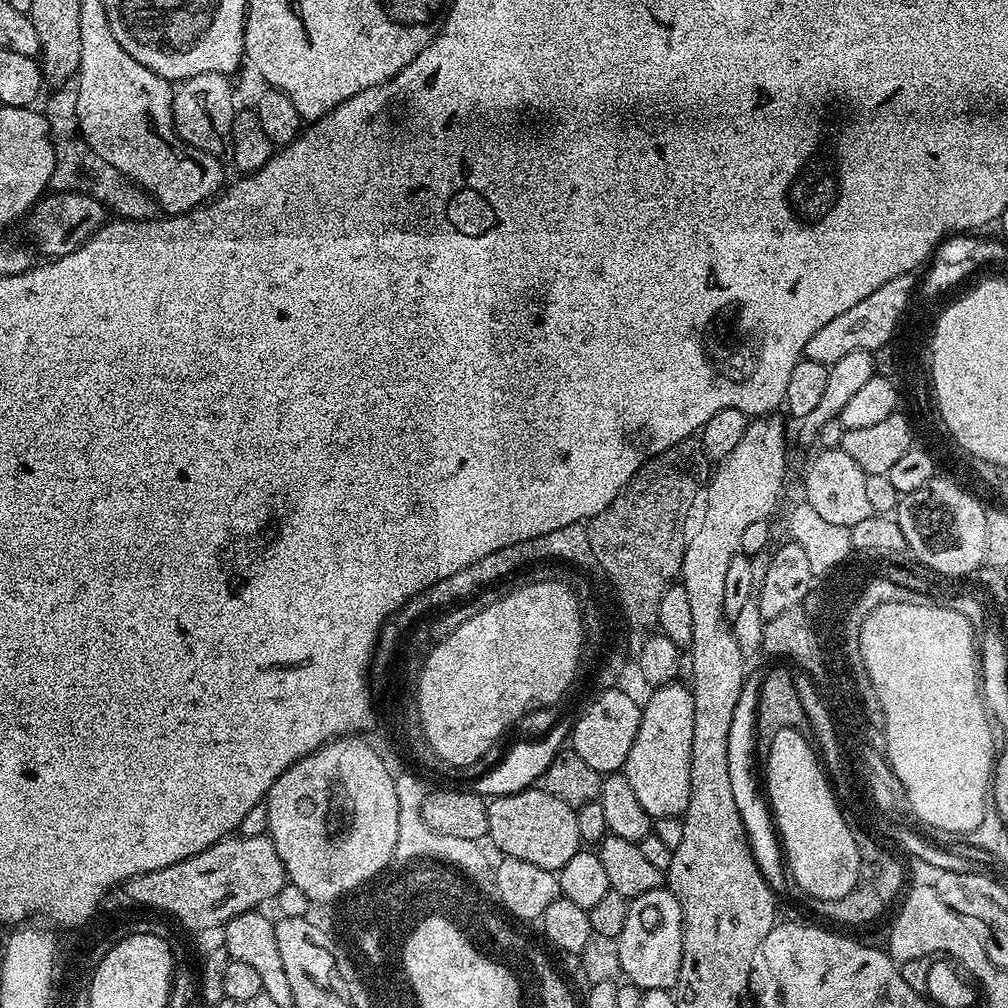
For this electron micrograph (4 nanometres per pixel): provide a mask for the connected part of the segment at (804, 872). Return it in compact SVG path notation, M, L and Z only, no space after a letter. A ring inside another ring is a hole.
M780 731L772 747L772 791L766 794L771 807L787 871L806 894L824 900L836 900L861 883L860 856L854 835L846 819L840 819L832 796L824 785L824 776L804 748L804 739L796 732Z

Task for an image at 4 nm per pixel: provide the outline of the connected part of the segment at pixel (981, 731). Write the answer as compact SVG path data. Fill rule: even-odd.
M890 602L878 606L859 621L860 627L860 660L864 663L863 671L867 681L880 688L879 701L884 701L883 710L886 710L886 748L888 763L891 764L894 774L899 778L904 790L904 798L911 815L937 828L940 832L965 832L971 834L980 827L983 812L981 803L990 799L990 785L993 783L994 761L997 759L998 746L992 737L990 712L980 707L978 689L974 687L972 672L972 652L978 645L978 636L970 629L966 617L952 611L951 607L925 602L922 604L907 604L906 602Z

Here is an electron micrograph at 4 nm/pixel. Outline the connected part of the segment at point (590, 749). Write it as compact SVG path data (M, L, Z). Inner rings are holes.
M623 687L605 688L599 693L600 697L581 714L575 718L571 725L570 748L571 751L578 754L578 758L583 758L589 766L594 766L594 770L598 770L602 774L611 774L619 772L624 767L626 758L630 754L630 746L634 746L634 738L638 734L638 726L640 725L641 705L636 704L636 700L628 692L623 692Z

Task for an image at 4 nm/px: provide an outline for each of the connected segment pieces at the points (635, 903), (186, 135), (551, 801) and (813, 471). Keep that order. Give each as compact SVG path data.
M661 886L641 896L631 897L626 914L626 926L622 926L622 934L616 940L620 970L627 983L641 990L671 989L676 983L682 962L683 937L682 906L667 887Z
M198 74L175 85L172 94L172 117L176 123L176 133L191 148L197 148L217 158L227 157L231 153L231 127L238 109L238 103L232 97L232 82L222 74Z
M532 786L527 791L510 793L508 796L497 796L487 801L488 806L488 834L487 839L492 840L494 847L504 856L513 856L514 858L522 858L522 862L534 862L534 866L542 866L546 870L559 873L562 866L566 866L566 862L570 862L570 858L574 858L576 852L581 851L582 841L578 834L578 818L576 817L576 809L570 807L566 802L562 802L558 798L554 798L554 794L541 790L539 787Z
M826 448L817 451L817 456L804 468L804 496L803 499L814 508L815 513L822 518L823 522L832 522L836 526L853 528L858 522L864 521L874 515L870 502L866 499L866 473L850 454L846 454L842 449Z

